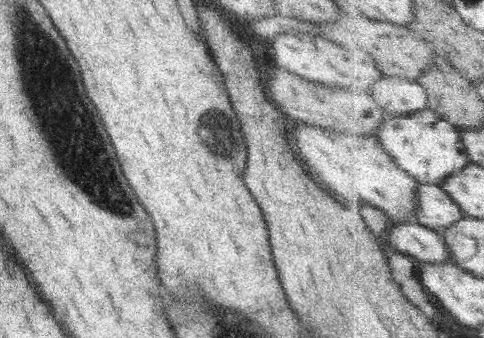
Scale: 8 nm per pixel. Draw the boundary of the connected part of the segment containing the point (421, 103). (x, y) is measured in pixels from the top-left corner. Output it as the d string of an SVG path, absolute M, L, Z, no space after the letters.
M400 76L381 78L379 84L373 86L373 98L393 116L405 117L415 110L428 108L426 88L418 81Z

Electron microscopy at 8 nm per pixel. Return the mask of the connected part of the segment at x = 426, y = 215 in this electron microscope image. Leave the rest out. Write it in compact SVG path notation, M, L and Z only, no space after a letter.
M420 183L416 188L414 221L444 236L445 230L466 215L461 207L439 186Z

